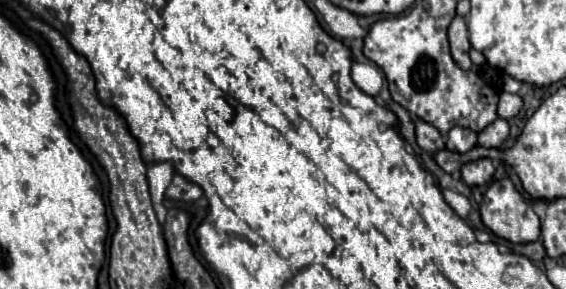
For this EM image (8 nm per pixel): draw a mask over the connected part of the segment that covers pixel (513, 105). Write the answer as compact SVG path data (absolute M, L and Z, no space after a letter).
M501 93L499 95L499 107L497 107L497 115L501 119L511 119L519 113L521 109L521 97L519 95L511 95L511 93Z

